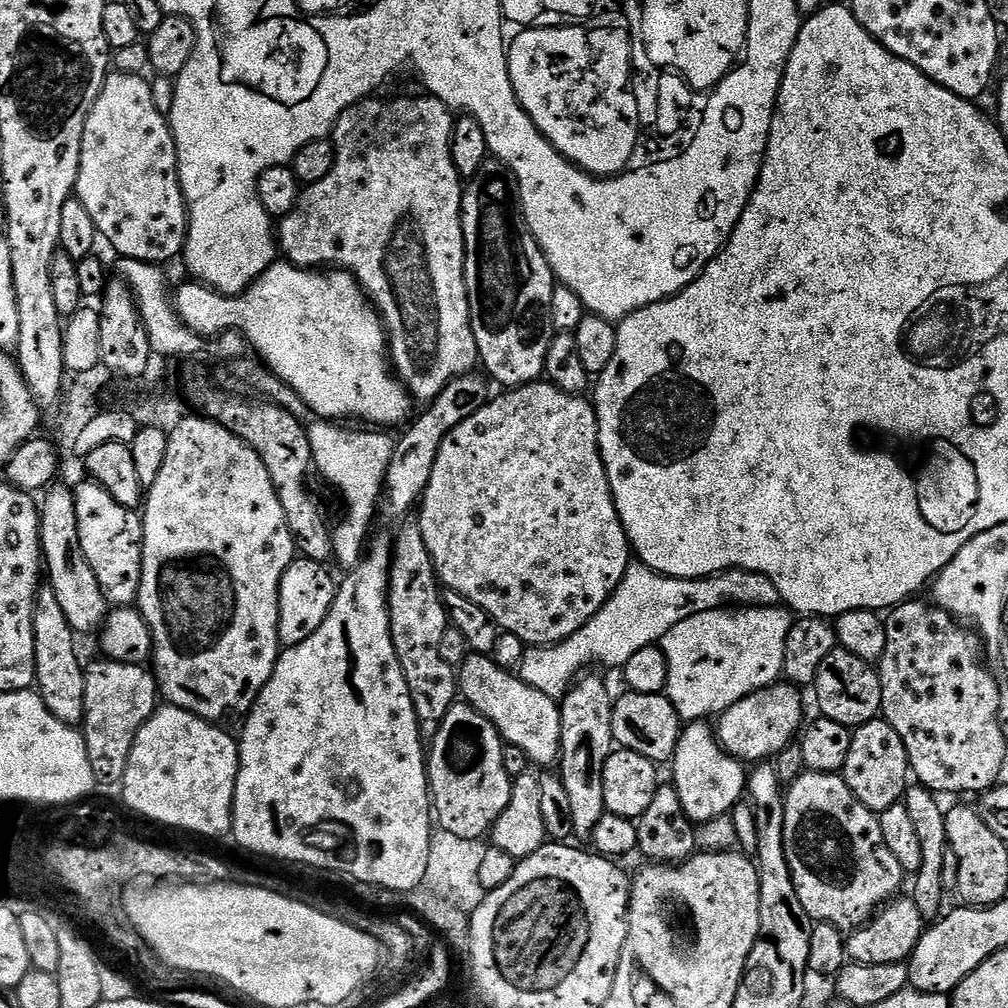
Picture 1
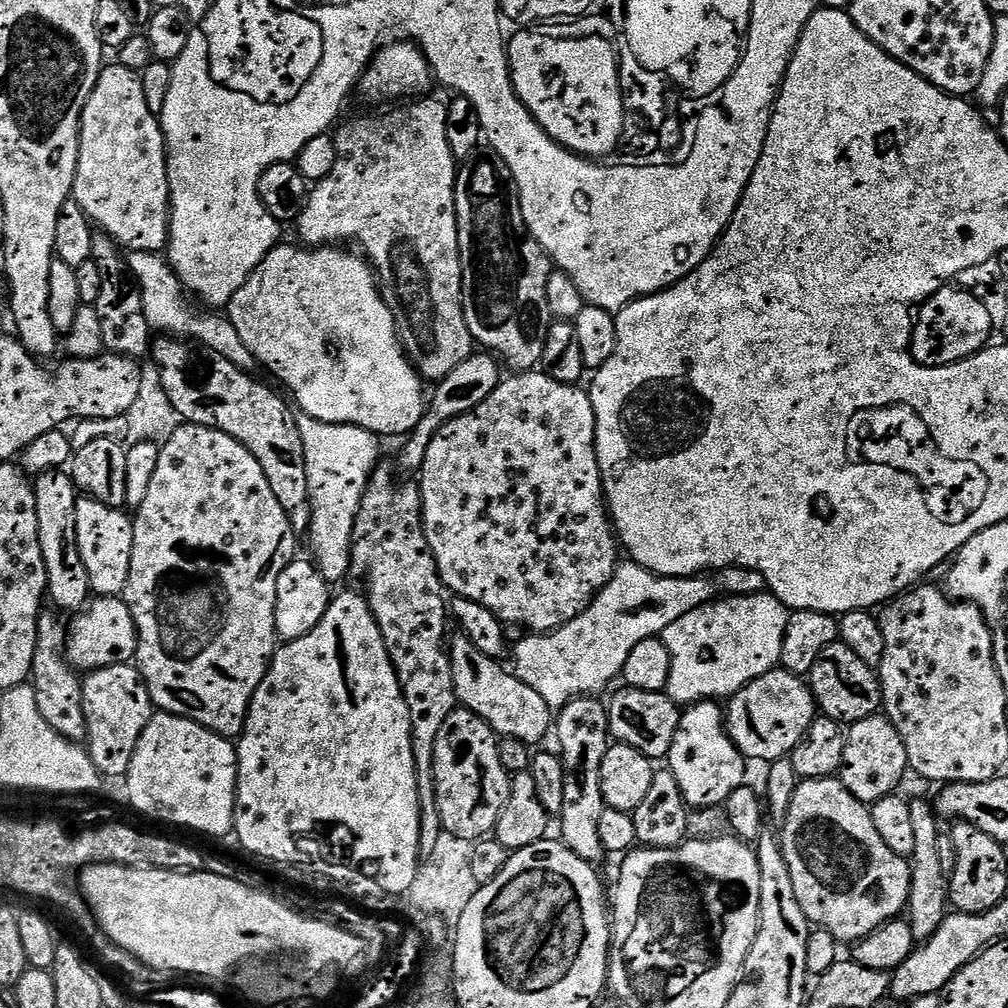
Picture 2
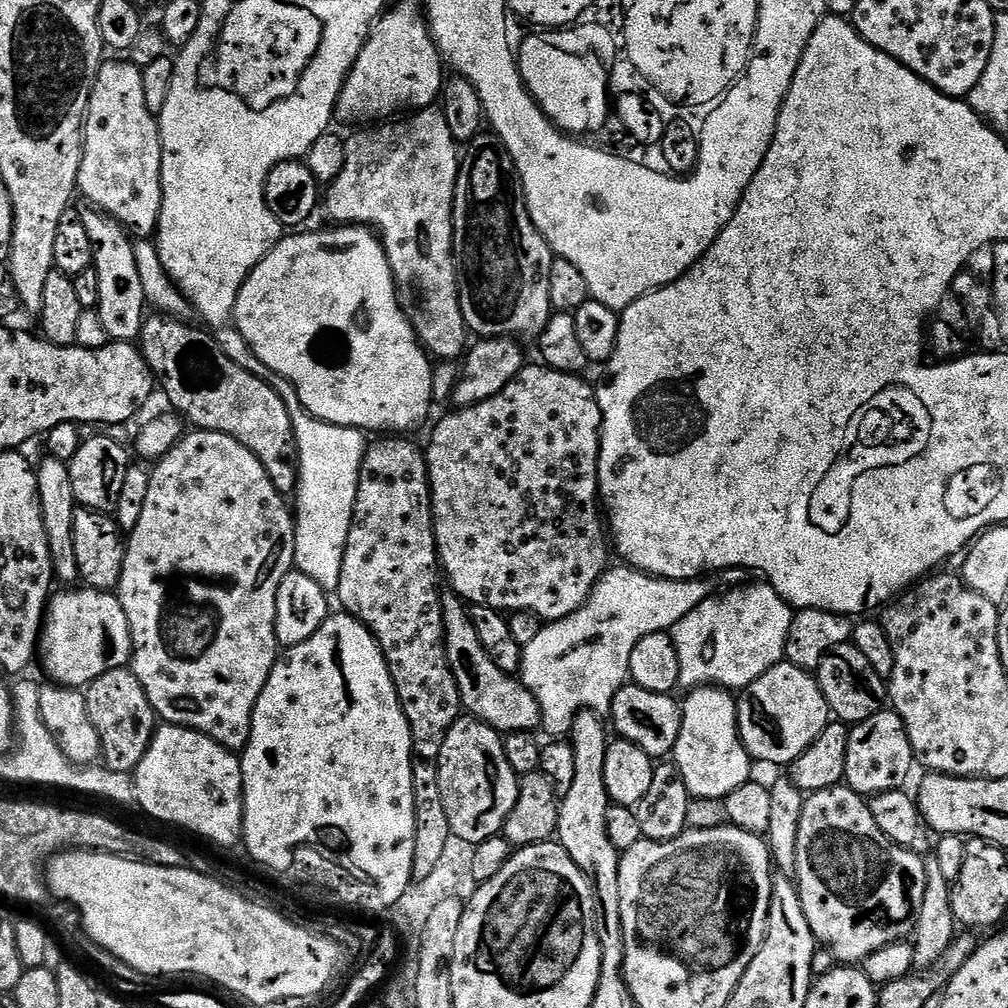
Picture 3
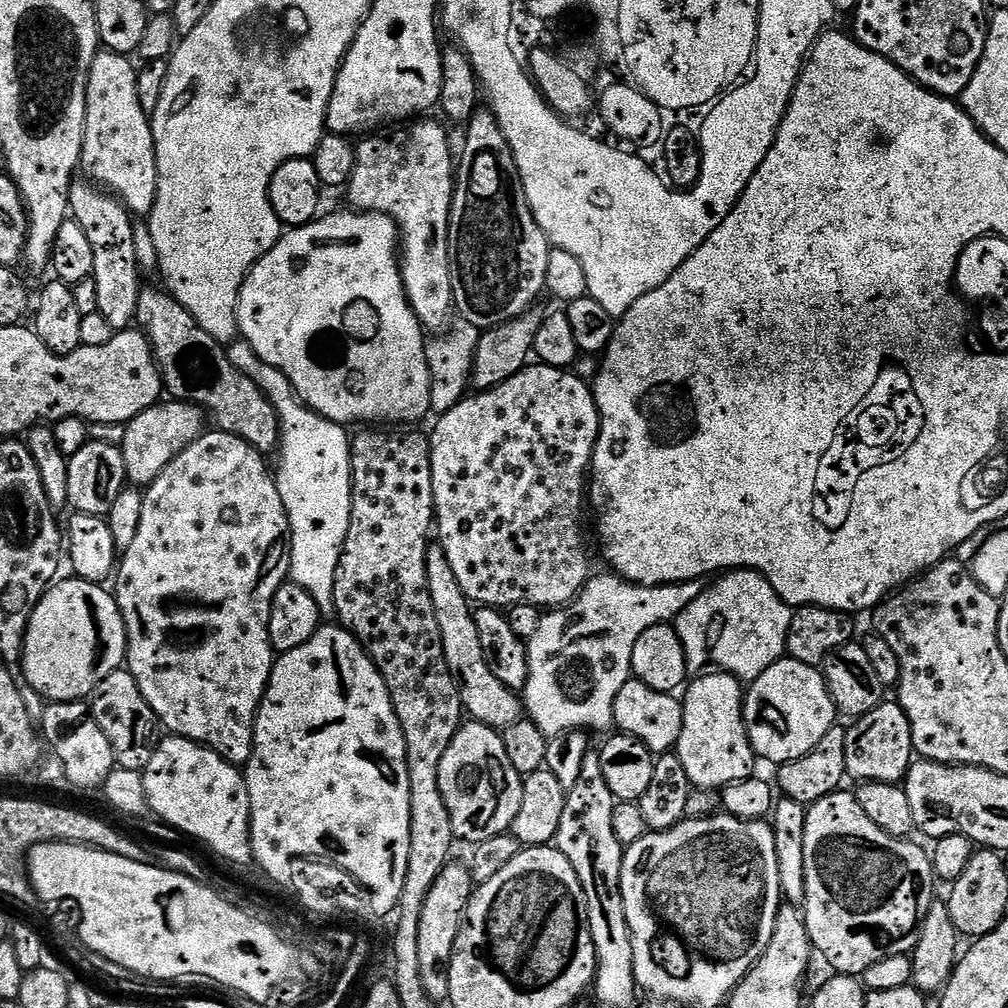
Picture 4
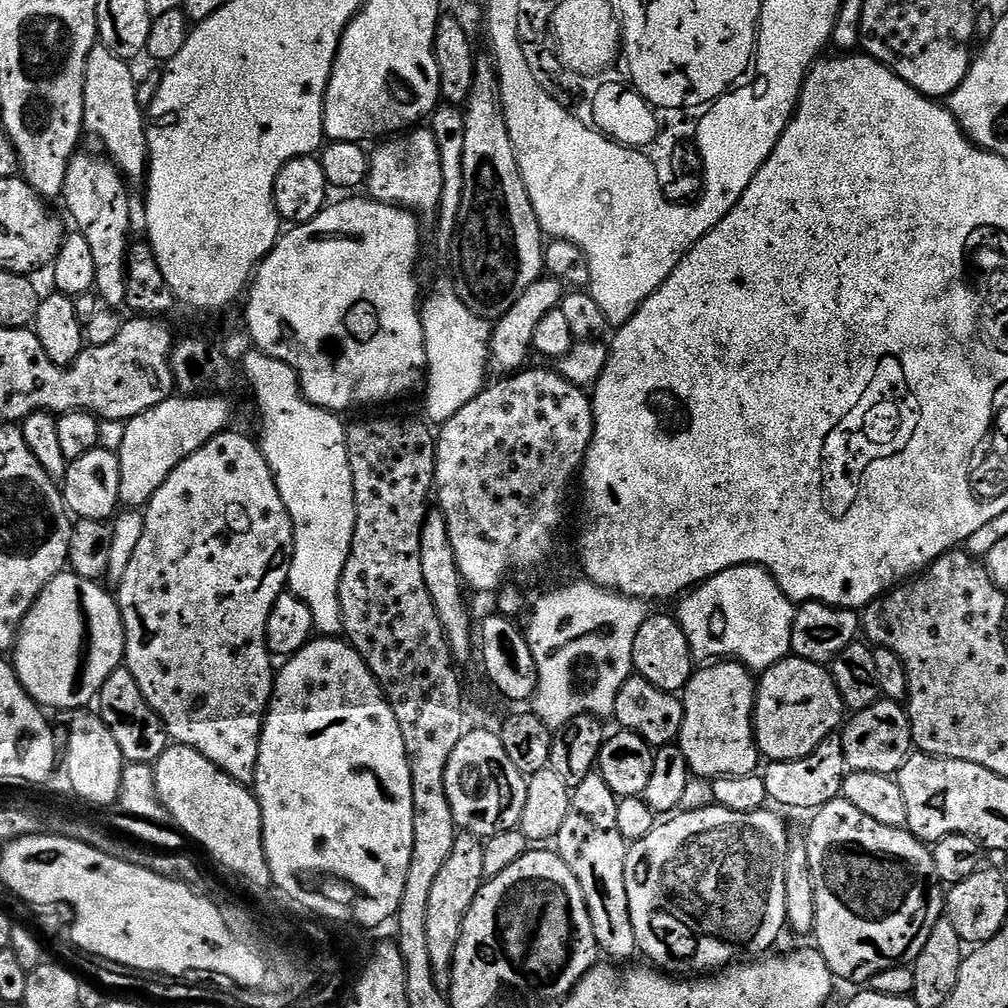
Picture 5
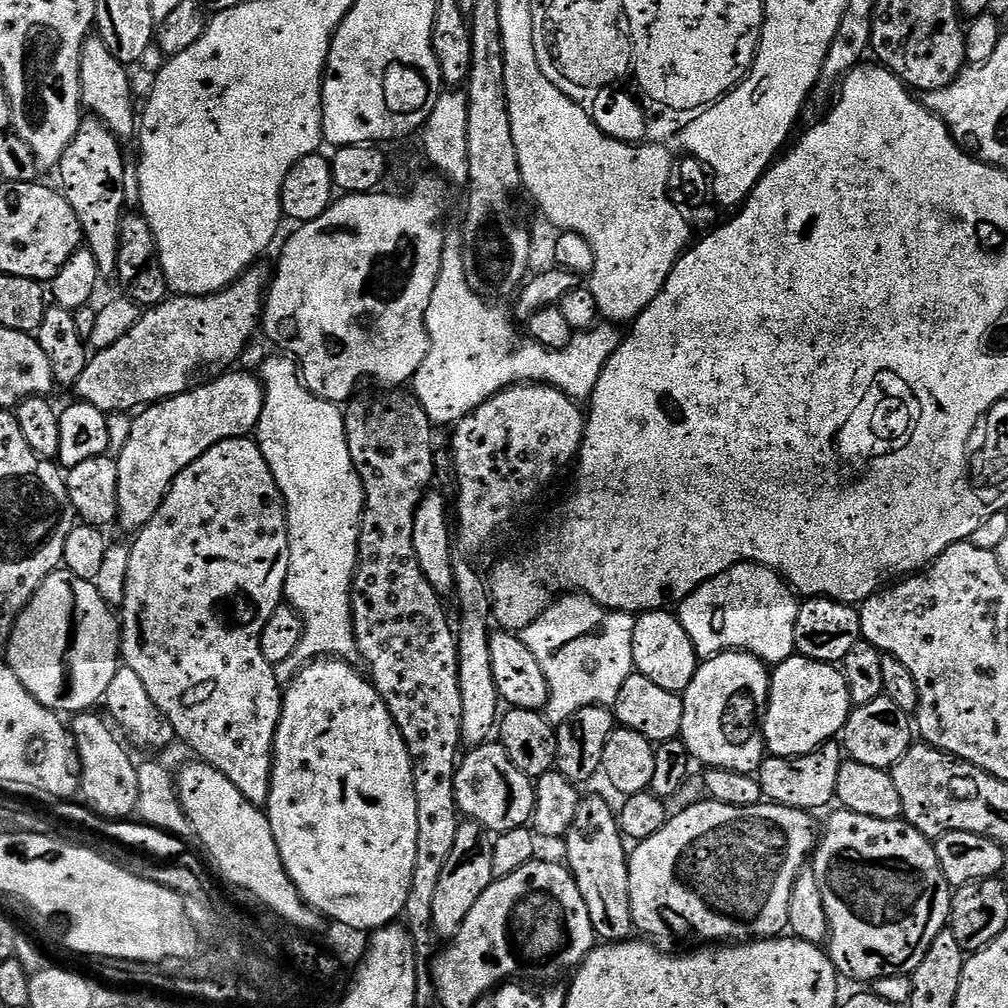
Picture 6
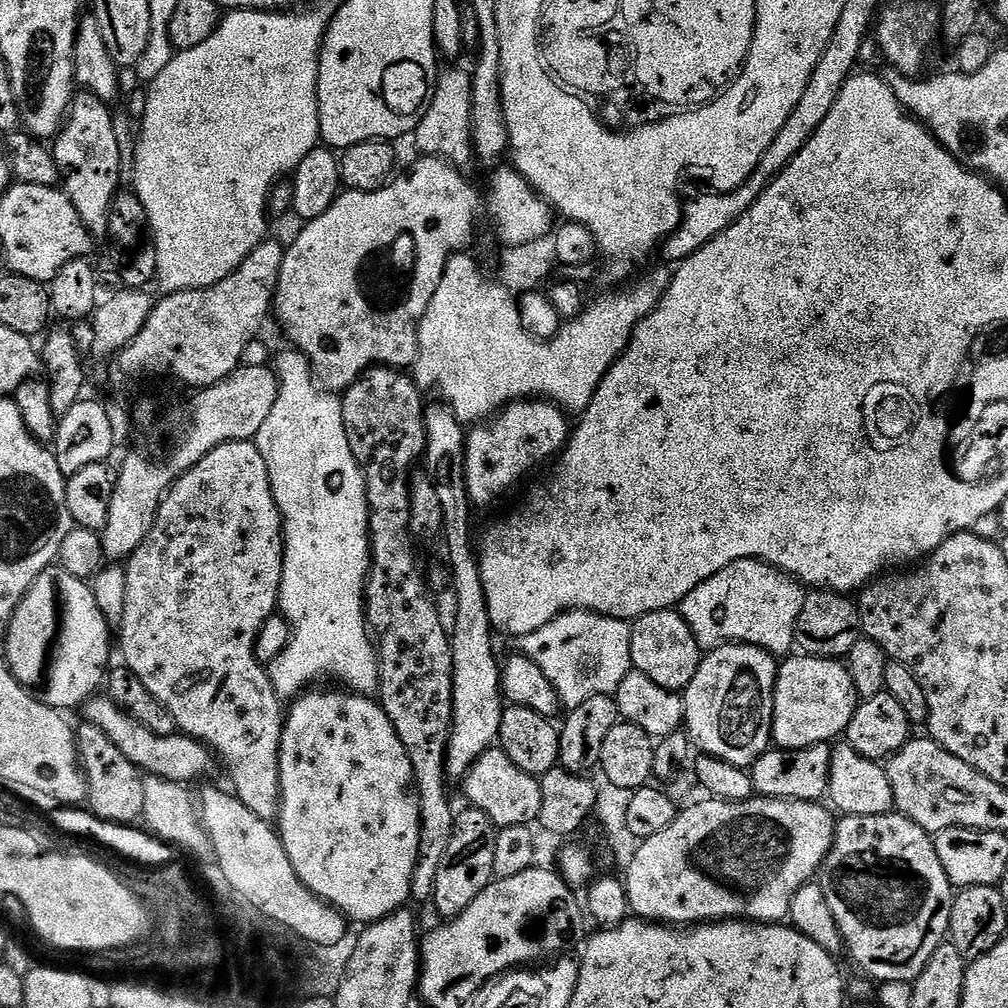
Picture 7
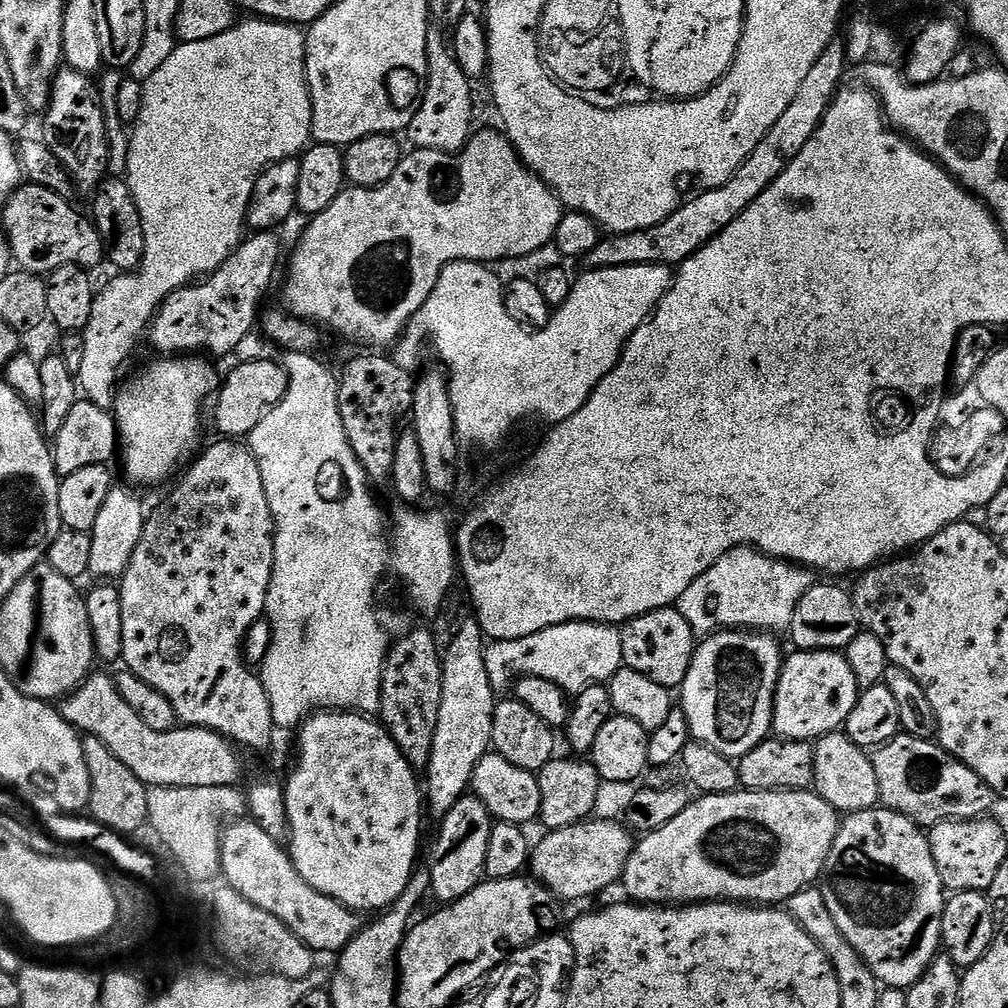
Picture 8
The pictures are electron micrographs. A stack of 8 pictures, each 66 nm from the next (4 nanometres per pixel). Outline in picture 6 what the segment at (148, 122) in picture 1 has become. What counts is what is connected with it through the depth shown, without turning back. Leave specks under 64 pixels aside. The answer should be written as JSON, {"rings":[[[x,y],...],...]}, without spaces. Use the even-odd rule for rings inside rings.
{"rings":[[[89,35],[82,46],[82,54],[80,55],[80,102],[85,109],[88,108],[93,117],[101,120],[117,138],[125,138],[124,136],[135,137],[138,132],[138,108],[132,105],[132,80],[128,77],[129,69],[121,60],[114,58],[114,54],[110,54],[106,42],[102,42],[99,35]]]}

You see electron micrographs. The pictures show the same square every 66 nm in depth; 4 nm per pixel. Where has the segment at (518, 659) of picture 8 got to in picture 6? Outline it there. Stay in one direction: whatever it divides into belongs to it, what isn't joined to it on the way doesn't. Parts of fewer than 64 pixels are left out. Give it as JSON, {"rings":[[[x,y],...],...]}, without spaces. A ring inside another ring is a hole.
{"rings":[[[564,594],[556,599],[522,633],[525,646],[538,658],[548,683],[546,708],[552,711],[553,725],[586,706],[615,705],[622,682],[634,672],[632,631],[636,625],[633,613],[603,608],[583,594]]]}

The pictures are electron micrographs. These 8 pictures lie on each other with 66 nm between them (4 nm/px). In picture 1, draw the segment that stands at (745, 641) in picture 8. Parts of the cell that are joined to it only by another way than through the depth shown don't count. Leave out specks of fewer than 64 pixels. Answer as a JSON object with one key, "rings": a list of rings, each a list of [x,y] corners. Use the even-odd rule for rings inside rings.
{"rings":[[[708,722],[689,723],[681,731],[676,753],[670,761],[671,783],[678,790],[678,798],[682,798],[682,810],[693,825],[729,815],[741,803],[746,792],[745,765],[720,745],[713,725],[712,728],[710,725]]]}

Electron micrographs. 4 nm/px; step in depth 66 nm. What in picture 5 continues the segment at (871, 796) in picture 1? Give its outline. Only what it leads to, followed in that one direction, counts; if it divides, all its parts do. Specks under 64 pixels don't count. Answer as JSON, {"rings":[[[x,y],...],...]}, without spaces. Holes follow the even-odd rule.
{"rings":[[[881,698],[851,718],[853,720],[849,719],[842,728],[845,765],[853,772],[869,772],[883,776],[892,776],[899,772],[914,748],[907,711],[897,701]]]}

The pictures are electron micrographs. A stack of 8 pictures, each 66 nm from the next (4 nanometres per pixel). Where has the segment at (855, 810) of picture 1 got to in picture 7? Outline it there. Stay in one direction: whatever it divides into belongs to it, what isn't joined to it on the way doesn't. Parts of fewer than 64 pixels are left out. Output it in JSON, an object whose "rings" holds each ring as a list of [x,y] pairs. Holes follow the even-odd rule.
{"rings":[[[899,814],[887,816],[846,816],[839,817],[836,826],[836,837],[832,840],[832,849],[828,857],[820,863],[818,873],[818,885],[826,898],[826,906],[830,906],[830,914],[834,914],[834,922],[840,931],[839,939],[844,940],[852,960],[861,968],[865,977],[876,982],[889,984],[890,982],[911,982],[922,974],[926,962],[931,958],[932,952],[940,944],[945,943],[948,936],[948,923],[952,913],[952,902],[954,899],[954,885],[946,878],[946,870],[942,870],[942,862],[938,862],[936,853],[936,841],[922,826],[918,826],[913,820]]]}

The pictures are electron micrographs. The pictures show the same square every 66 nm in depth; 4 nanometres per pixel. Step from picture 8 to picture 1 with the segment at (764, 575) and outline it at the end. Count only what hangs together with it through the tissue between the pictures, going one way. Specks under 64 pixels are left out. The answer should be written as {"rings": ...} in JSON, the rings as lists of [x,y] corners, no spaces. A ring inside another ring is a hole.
{"rings":[[[733,606],[694,614],[671,628],[662,641],[668,663],[666,695],[681,721],[704,722],[719,717],[742,698],[777,683],[784,670],[786,638],[793,623],[793,613],[784,606]]]}

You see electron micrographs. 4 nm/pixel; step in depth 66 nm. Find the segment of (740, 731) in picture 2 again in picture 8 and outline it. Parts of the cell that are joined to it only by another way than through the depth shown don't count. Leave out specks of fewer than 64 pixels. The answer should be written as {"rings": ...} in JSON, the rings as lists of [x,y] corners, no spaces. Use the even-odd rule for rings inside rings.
{"rings":[[[799,650],[793,651],[793,656],[790,655],[785,659],[784,667],[780,671],[780,682],[776,687],[776,709],[772,712],[772,732],[777,737],[785,740],[806,740],[815,742],[820,737],[825,736],[826,733],[839,731],[848,721],[848,716],[853,712],[854,706],[857,704],[857,698],[861,694],[861,687],[856,682],[854,670],[850,668],[850,662],[847,655],[843,651],[833,650],[831,652],[802,652]]]}

